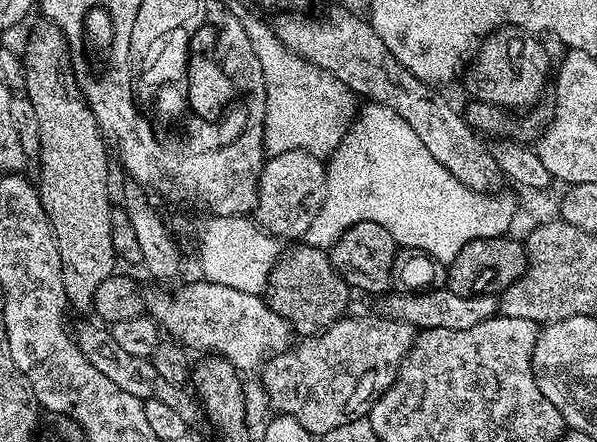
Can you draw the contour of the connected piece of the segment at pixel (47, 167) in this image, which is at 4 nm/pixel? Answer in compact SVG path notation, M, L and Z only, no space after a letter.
M42 24L32 31L27 50L21 53L25 95L33 103L33 111L37 111L37 127L41 131L37 188L61 251L68 306L72 310L90 310L97 287L116 272L117 266L111 226L113 202L107 186L108 142L78 87L65 35L56 25Z

